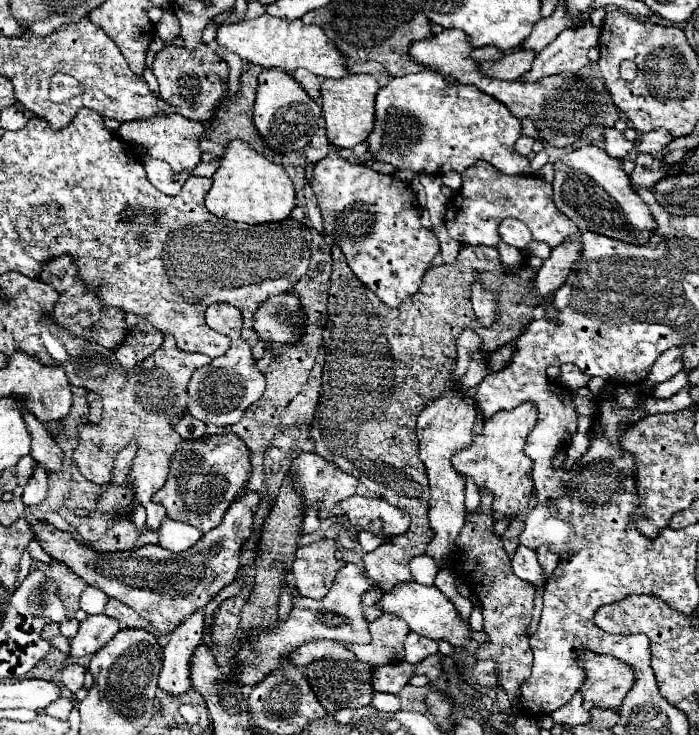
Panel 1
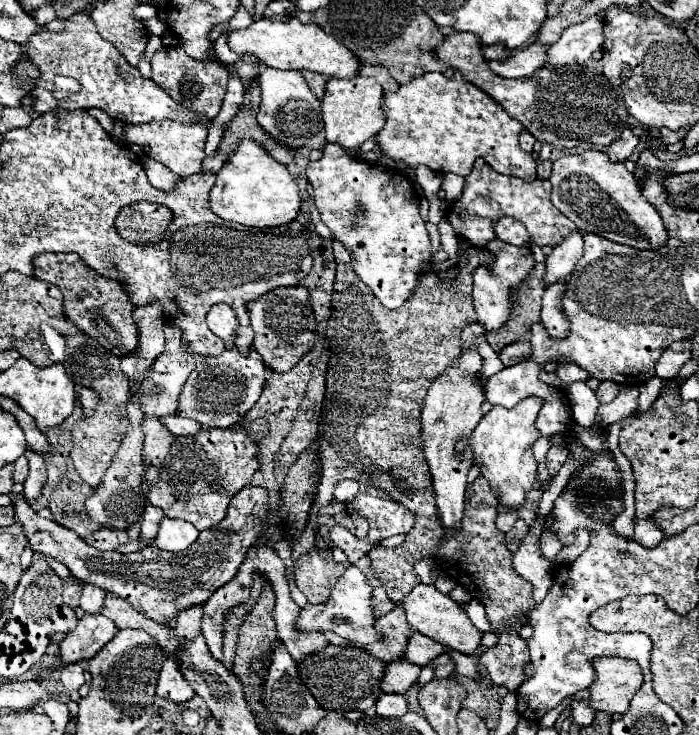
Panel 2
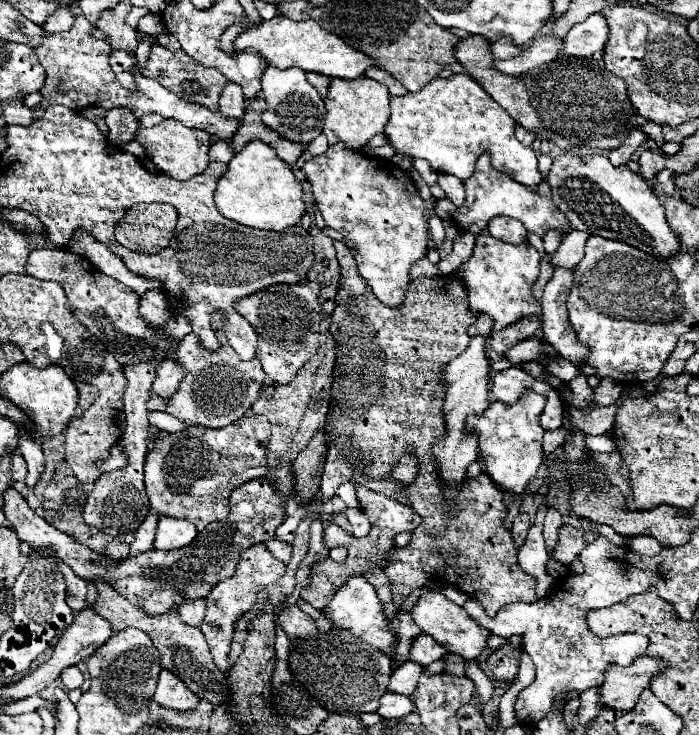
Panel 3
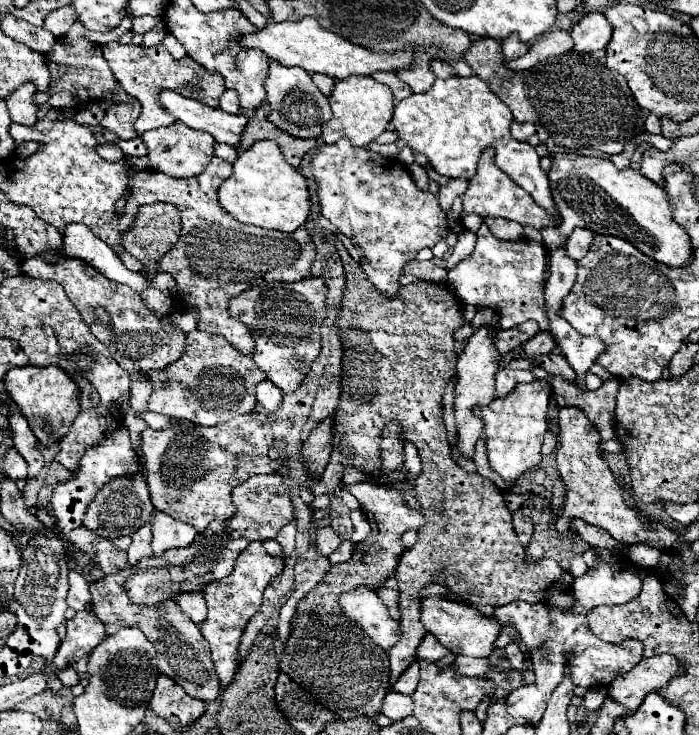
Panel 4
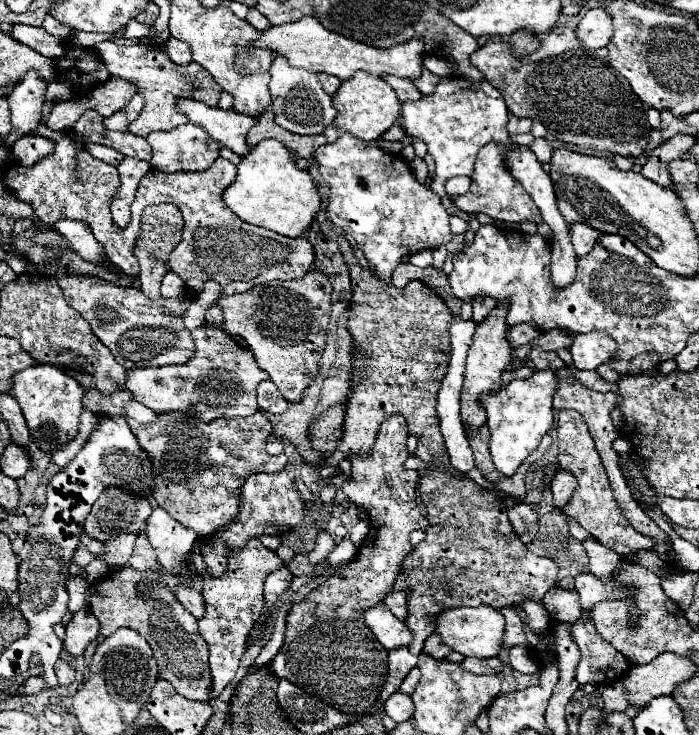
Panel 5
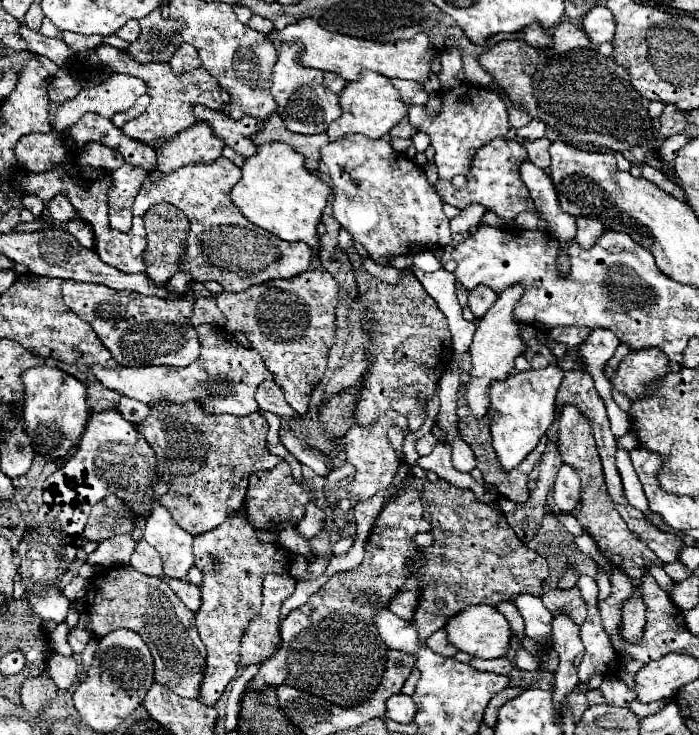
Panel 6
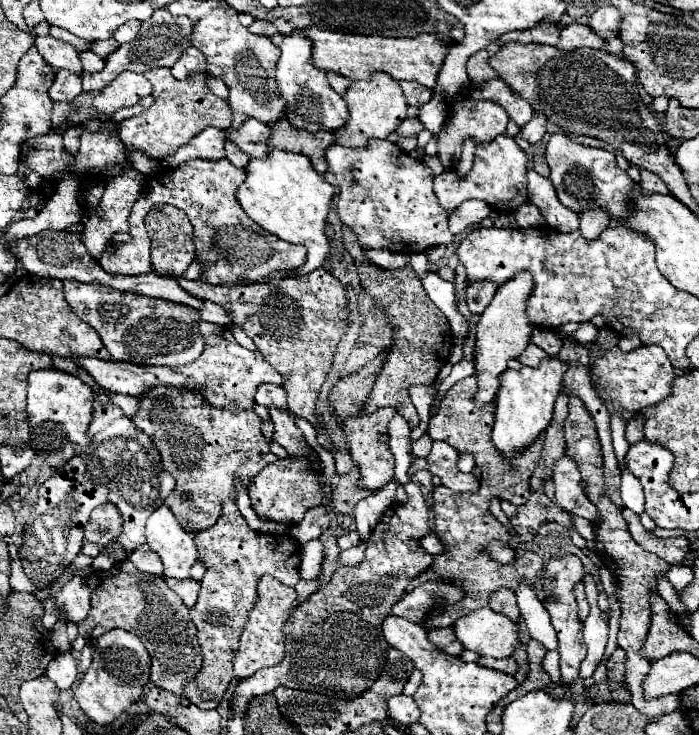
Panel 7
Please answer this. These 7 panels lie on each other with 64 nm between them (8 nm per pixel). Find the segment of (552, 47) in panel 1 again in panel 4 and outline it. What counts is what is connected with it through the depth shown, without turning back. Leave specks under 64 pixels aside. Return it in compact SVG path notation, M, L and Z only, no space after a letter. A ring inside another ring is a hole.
M600 10L588 12L572 28L572 38L574 38L574 50L576 52L602 50L602 48L606 48L610 36L612 36L612 26Z

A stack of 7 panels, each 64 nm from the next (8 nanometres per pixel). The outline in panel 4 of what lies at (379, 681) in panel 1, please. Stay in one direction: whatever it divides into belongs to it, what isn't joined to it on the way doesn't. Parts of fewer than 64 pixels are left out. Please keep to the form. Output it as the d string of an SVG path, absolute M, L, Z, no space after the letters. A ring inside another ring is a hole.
M414 662L402 676L400 680L392 686L392 690L400 692L400 694L412 694L418 686L418 680L420 680L420 672L418 672L418 662Z

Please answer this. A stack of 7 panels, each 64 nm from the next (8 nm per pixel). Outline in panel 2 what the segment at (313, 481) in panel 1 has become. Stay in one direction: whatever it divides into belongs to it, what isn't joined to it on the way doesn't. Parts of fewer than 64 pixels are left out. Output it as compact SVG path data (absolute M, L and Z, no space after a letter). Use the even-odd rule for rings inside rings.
M342 480L336 486L336 490L334 490L334 498L340 500L340 502L344 502L344 504L354 502L356 494L358 494L358 482L356 480Z

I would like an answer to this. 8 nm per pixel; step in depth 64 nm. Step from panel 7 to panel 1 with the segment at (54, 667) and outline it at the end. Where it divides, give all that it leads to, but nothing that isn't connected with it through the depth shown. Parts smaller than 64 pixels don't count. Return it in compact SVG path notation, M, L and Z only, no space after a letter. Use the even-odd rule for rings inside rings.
M68 664L68 666L64 666L64 670L62 670L62 684L64 684L72 694L76 694L76 692L84 686L84 668L78 666L78 664Z

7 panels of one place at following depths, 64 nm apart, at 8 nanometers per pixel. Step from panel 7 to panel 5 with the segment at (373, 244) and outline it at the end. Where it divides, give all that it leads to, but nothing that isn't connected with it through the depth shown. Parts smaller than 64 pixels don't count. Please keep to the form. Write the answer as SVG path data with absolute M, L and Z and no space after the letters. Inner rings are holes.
M344 134L332 144L324 144L316 150L316 162L322 178L328 184L328 216L334 226L350 240L356 242L374 268L380 282L390 284L392 270L400 264L402 256L412 256L420 250L434 250L452 240L448 226L448 214L440 202L440 196L428 186L420 184L406 160L382 150L376 142L362 142L356 136Z

